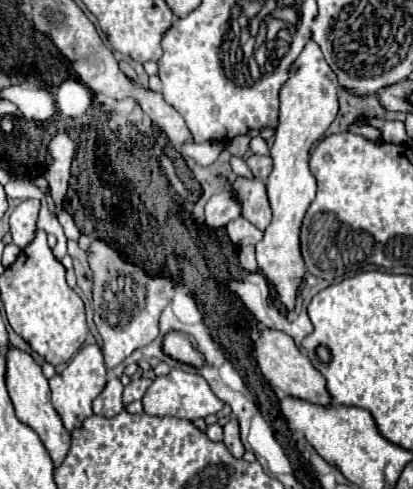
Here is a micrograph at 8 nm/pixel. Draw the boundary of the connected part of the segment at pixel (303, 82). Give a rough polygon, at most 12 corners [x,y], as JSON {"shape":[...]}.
{"shape":[[308,40],[280,90],[256,244],[274,300],[306,276],[300,224],[316,194],[310,148],[338,114],[338,78]]}

